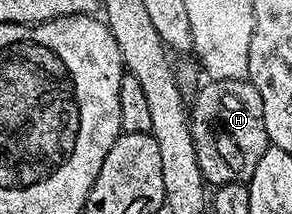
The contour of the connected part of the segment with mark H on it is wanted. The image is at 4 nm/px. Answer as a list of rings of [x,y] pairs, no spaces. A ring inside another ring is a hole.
[[[247,78],[242,80],[209,79],[207,83],[204,89],[201,87],[195,93],[195,96],[197,95],[196,105],[193,107],[191,105],[190,108],[192,141],[194,142],[194,154],[198,154],[198,166],[209,185],[245,183],[251,180],[262,154],[270,147],[266,134],[266,122],[262,114],[262,94],[258,94],[256,87]]]

